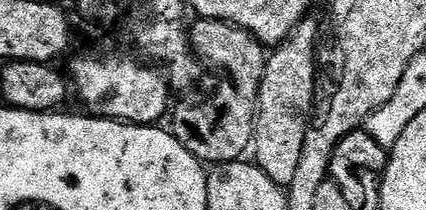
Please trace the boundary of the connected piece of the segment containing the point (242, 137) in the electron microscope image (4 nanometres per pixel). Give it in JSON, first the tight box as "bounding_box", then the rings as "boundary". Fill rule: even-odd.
{"bounding_box":[172,18,268,166],"boundary":[[[198,18],[195,21],[190,32],[194,51],[209,67],[211,64],[216,71],[222,72],[226,80],[219,82],[211,100],[203,104],[182,104],[178,109],[175,107],[172,131],[174,137],[198,160],[210,166],[230,164],[234,160],[243,159],[251,151],[258,95],[268,52],[251,32],[229,24],[227,20]]]}

